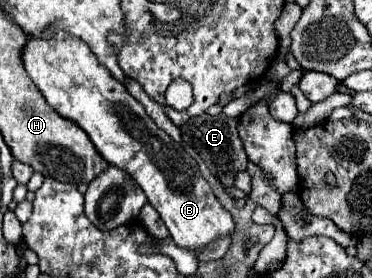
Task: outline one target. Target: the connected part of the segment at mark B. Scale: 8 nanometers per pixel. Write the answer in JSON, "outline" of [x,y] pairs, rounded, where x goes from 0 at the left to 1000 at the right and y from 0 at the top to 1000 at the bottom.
{"outline":[[[148,115],[137,144],[83,129],[62,180],[62,223],[78,252],[78,281],[121,360],[159,396],[164,417],[207,439],[293,590],[358,633],[395,698],[406,741],[427,763],[476,885],[540,906],[562,871],[632,835],[621,763],[578,712],[530,583],[481,511],[422,460],[390,388],[261,223],[228,151],[180,115]]]}

